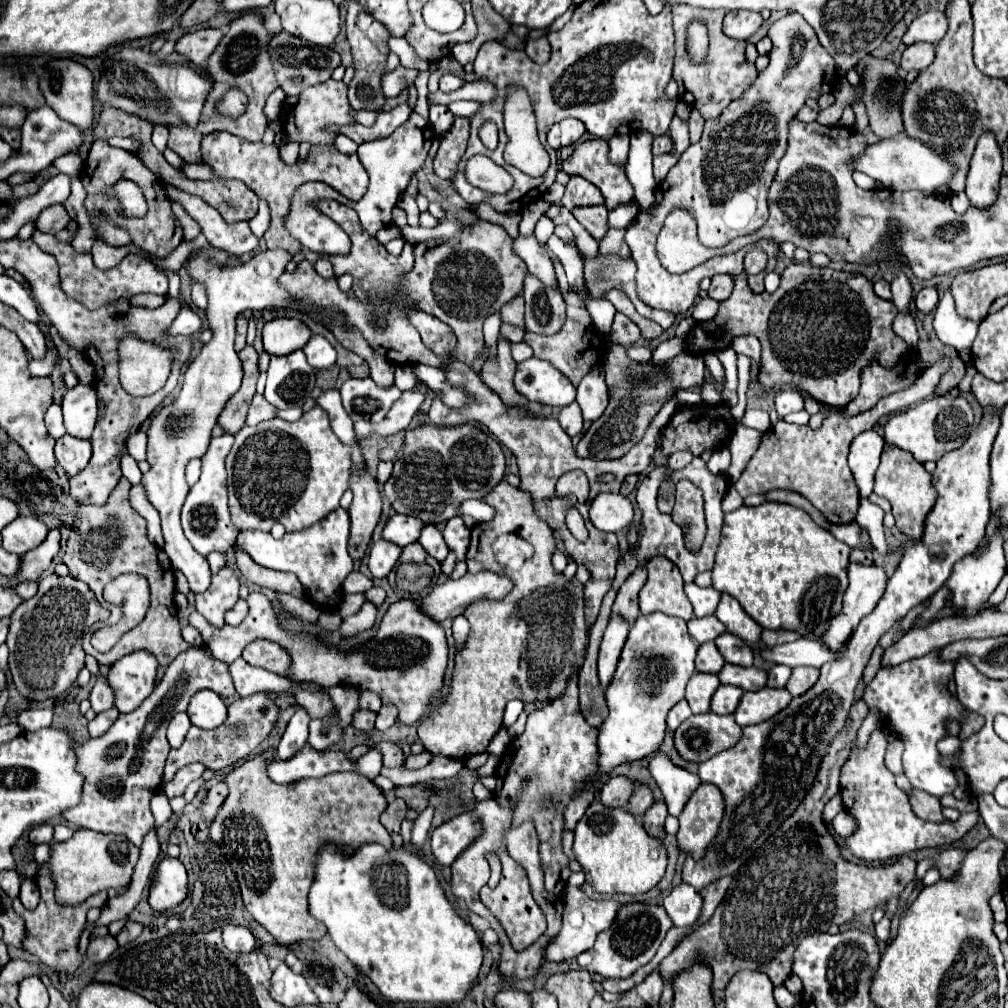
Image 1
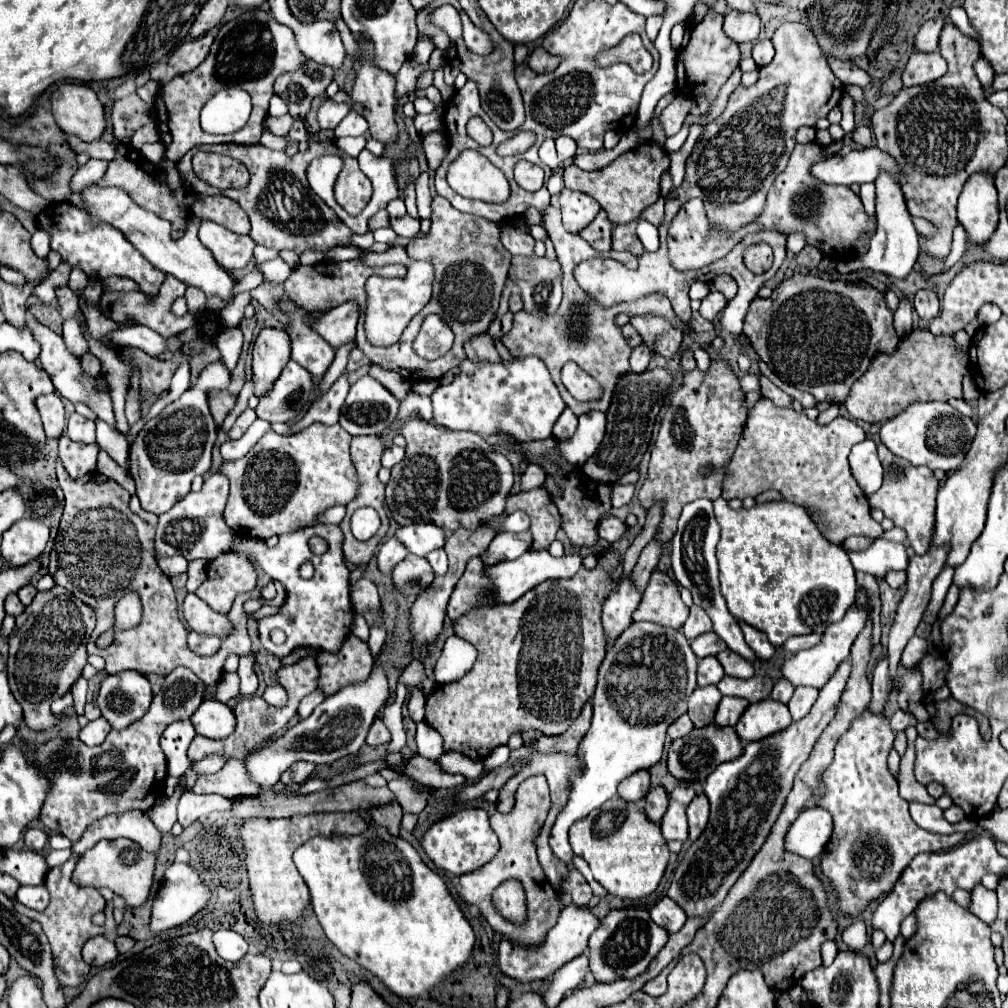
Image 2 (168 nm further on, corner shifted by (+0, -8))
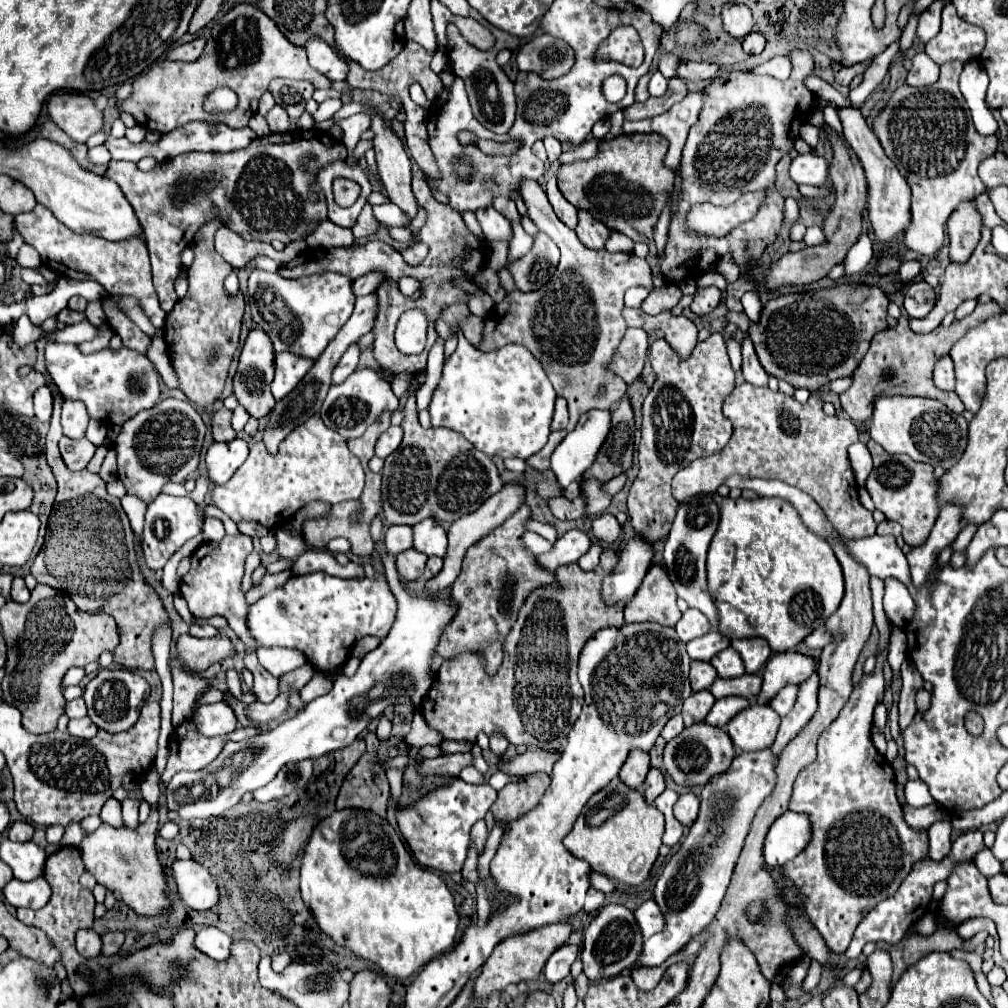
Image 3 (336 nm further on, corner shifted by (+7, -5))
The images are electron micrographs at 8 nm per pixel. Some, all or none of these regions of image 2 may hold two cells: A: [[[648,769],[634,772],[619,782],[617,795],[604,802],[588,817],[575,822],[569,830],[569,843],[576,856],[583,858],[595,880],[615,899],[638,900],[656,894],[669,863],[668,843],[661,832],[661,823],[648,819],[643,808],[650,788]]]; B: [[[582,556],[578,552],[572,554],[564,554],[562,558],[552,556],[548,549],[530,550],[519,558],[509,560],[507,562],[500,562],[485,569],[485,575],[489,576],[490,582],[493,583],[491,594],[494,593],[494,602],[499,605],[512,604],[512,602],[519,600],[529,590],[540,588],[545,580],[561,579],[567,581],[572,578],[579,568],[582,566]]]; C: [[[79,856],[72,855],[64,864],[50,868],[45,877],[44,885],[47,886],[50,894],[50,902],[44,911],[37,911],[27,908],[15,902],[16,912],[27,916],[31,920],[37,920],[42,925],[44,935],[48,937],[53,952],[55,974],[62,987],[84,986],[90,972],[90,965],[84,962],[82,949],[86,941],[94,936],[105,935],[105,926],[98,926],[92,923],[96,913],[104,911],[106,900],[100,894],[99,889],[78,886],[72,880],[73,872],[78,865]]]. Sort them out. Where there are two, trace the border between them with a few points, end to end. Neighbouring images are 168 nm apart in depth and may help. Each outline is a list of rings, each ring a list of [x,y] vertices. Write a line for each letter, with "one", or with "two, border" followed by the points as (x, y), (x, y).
A: two, border (616, 795), (627, 801), (643, 802)
B: one
C: one

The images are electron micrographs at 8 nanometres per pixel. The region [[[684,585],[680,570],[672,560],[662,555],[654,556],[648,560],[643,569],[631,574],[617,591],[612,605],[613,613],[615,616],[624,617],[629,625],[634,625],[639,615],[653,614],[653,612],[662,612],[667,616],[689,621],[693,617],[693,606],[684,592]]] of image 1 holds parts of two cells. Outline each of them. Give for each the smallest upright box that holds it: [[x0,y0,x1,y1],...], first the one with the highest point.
[[639,556,693,621],[612,569,647,625]]

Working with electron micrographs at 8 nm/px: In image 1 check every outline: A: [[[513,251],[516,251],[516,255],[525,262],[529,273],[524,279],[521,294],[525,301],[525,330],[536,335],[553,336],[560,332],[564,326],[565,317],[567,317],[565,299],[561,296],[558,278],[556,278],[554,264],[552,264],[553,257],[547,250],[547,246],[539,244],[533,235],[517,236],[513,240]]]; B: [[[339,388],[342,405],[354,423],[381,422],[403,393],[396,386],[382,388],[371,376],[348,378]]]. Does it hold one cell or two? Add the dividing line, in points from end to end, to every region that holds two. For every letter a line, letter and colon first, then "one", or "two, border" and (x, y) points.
A: two, border (529, 273), (537, 277), (548, 287), (558, 288)
B: one

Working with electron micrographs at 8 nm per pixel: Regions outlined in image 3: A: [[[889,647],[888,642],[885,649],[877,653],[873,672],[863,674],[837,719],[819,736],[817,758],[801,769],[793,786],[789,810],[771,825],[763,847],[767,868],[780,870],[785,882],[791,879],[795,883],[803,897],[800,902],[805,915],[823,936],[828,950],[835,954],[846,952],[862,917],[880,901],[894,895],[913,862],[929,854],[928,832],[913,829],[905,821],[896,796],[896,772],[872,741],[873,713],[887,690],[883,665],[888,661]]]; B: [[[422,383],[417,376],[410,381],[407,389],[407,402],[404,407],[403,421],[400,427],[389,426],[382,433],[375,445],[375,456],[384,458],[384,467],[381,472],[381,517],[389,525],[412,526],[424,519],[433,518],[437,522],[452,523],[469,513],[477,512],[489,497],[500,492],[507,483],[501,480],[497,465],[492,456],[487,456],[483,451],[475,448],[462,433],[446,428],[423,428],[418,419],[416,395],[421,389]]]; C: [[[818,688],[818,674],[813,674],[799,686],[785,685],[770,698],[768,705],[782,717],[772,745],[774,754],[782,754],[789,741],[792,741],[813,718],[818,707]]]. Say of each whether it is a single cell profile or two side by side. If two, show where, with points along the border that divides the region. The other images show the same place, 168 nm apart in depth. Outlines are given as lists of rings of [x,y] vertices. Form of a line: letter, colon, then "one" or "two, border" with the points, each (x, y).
A: two, border (789, 810), (804, 811), (808, 814), (811, 836), (807, 844), (779, 869)
B: two, border (401, 426), (403, 434), (398, 447), (384, 458)
C: two, border (798, 686), (794, 703), (782, 718)

